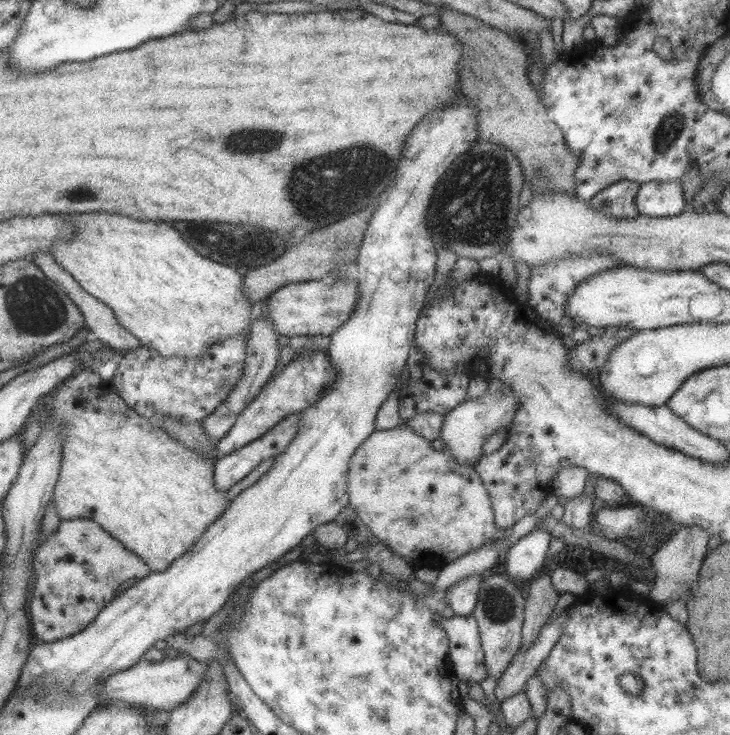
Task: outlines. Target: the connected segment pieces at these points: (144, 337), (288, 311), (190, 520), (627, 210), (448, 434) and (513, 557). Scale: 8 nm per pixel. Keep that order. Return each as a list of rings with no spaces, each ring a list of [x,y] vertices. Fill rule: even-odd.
[[[107,212],[59,213],[73,225],[71,240],[53,242],[49,254],[77,284],[93,298],[108,306],[119,326],[131,333],[141,346],[163,357],[197,357],[216,341],[247,332],[251,301],[241,291],[242,274],[201,256],[185,244],[171,222],[131,220]]]
[[[352,276],[345,281],[327,282],[325,279],[291,283],[277,288],[265,298],[265,317],[271,321],[277,336],[294,337],[303,334],[329,336],[339,324],[347,320],[357,302],[357,281]]]
[[[83,370],[71,376],[67,381],[57,386],[45,398],[46,411],[44,416],[49,418],[44,424],[40,424],[41,431],[47,427],[59,427],[63,425],[61,432],[61,464],[59,464],[59,477],[56,481],[51,503],[55,505],[55,514],[61,520],[67,519],[89,519],[95,521],[105,532],[108,532],[115,540],[138,556],[149,570],[153,572],[163,572],[175,559],[179,558],[183,552],[187,552],[191,548],[191,544],[195,542],[205,532],[205,528],[215,519],[223,514],[223,510],[227,508],[228,502],[225,497],[225,491],[218,490],[214,484],[213,457],[205,457],[205,453],[199,453],[195,449],[183,445],[181,441],[173,440],[157,423],[150,422],[147,418],[140,416],[137,412],[131,411],[127,404],[119,398],[115,392],[111,382],[101,380],[97,372]]]
[[[617,181],[592,196],[591,200],[587,201],[589,208],[613,218],[635,218],[638,212],[635,211],[634,198],[638,188],[637,182]]]
[[[504,387],[497,392],[485,390],[481,396],[455,406],[450,412],[443,415],[444,420],[439,428],[439,436],[445,444],[445,450],[449,451],[451,457],[460,465],[474,467],[481,457],[481,445],[497,428],[511,425],[511,419],[517,408],[518,399],[509,387]]]
[[[532,529],[504,550],[500,571],[517,584],[527,584],[547,564],[547,548],[551,535],[545,529]]]

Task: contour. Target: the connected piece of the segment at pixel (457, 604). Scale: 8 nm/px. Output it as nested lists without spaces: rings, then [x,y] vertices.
[[[483,575],[467,576],[449,586],[445,592],[445,603],[456,616],[468,616],[473,612],[477,602],[477,591]]]

